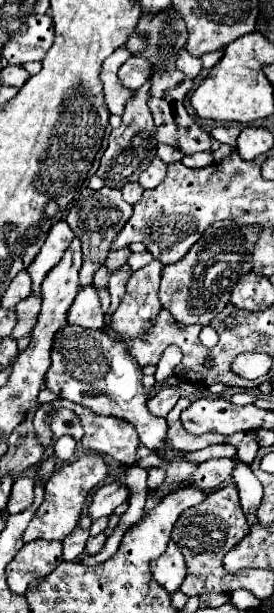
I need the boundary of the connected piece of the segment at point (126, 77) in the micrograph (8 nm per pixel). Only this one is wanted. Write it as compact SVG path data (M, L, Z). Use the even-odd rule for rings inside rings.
M130 57L118 69L118 79L126 89L132 89L132 91L138 89L148 79L148 61L144 61L140 57Z

